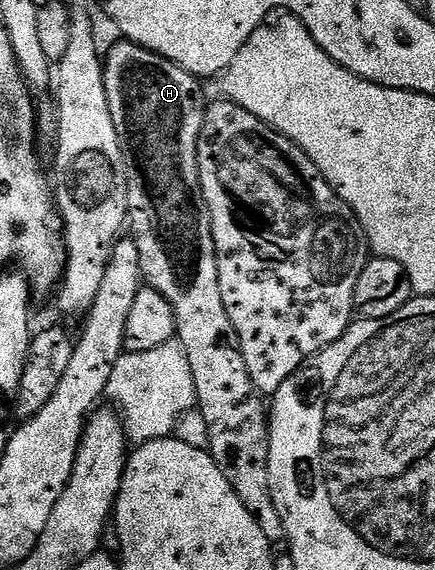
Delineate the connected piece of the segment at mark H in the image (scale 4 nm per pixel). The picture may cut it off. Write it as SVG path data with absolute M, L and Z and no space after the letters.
M120 40L104 55L105 91L115 120L117 135L125 153L127 192L129 193L128 229L139 248L141 277L152 289L158 290L171 304L177 317L176 341L187 352L191 376L195 380L196 409L207 420L209 454L219 464L219 472L227 476L227 484L235 488L235 496L243 500L243 508L255 516L263 536L274 544L285 542L283 520L275 508L269 479L269 420L262 395L254 390L243 352L237 343L237 333L223 308L219 292L219 268L213 239L213 225L199 180L199 136L203 128L207 98L203 86L179 64L159 56L128 40Z

